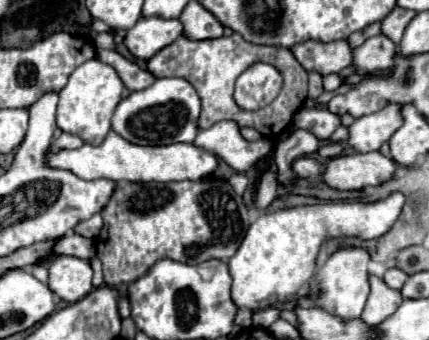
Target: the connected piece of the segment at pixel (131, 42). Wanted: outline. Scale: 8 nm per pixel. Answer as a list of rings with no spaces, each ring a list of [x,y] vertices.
[[[146,17],[140,19],[124,37],[124,45],[132,57],[148,61],[162,47],[174,43],[182,35],[182,23],[178,19]]]

